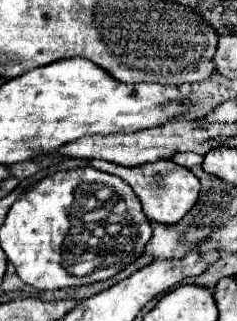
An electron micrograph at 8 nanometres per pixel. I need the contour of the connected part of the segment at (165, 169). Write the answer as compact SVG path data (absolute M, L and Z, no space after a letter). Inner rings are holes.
M65 159L61 163L55 163L43 171L39 171L35 177L31 179L43 179L55 171L65 171L65 169L73 169L73 167L93 167L99 169L103 173L111 173L121 177L137 195L137 199L143 205L143 213L149 221L157 221L157 223L167 223L173 225L175 221L181 221L185 217L185 213L195 205L197 197L199 197L199 179L185 167L173 163L173 161L157 161L157 163L147 163L147 165L139 165L139 167L121 167L109 161L83 161L83 159Z

